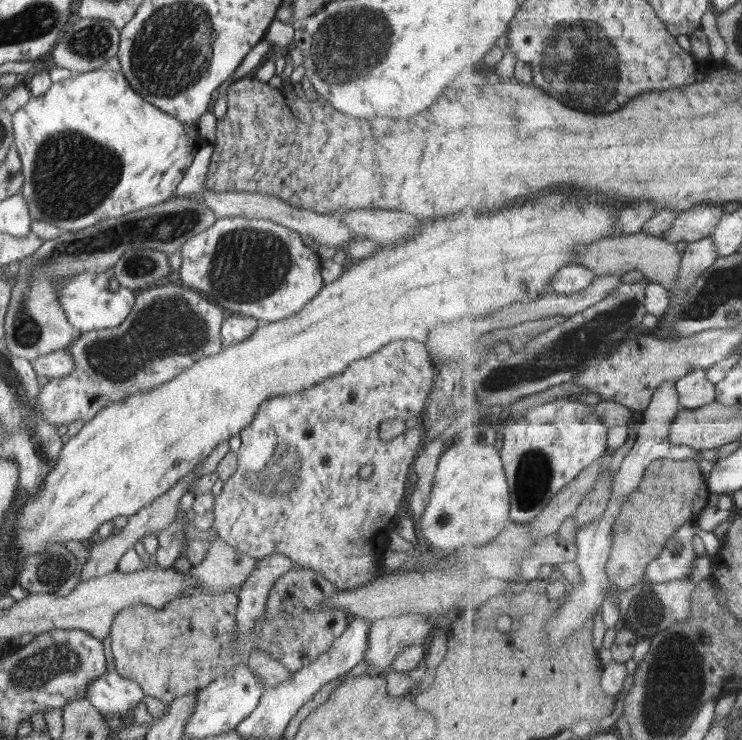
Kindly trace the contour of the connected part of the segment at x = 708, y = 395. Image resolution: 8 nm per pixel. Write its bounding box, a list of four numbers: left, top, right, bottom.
[677,369,718,408]

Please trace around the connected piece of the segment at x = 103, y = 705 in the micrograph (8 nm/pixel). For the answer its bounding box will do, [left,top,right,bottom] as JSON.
[87,670,145,720]

